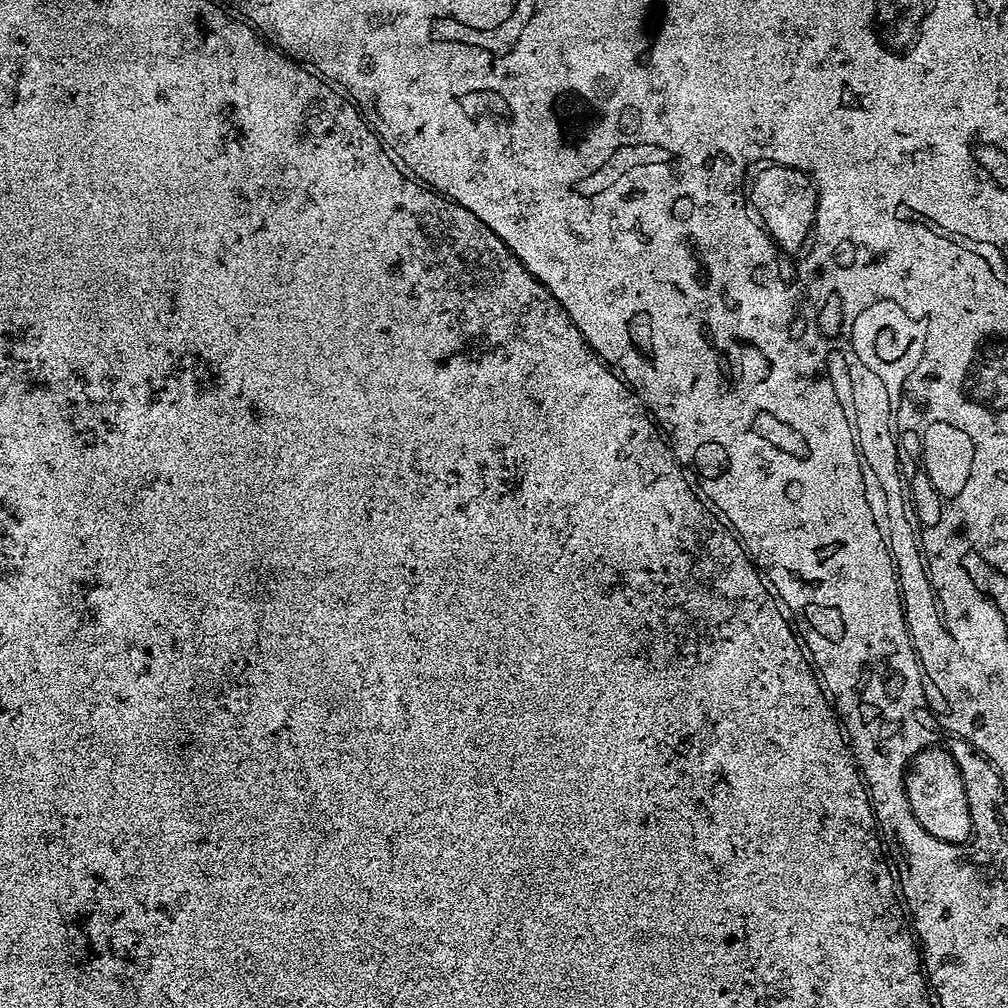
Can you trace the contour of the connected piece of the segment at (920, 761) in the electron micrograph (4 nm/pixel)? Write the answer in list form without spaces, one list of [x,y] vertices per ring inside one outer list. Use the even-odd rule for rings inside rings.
[[[933,746],[914,754],[904,771],[904,789],[910,810],[926,834],[934,834],[934,838],[951,844],[965,845],[971,841],[972,815],[968,805],[968,787],[964,785],[958,762],[947,748]]]

